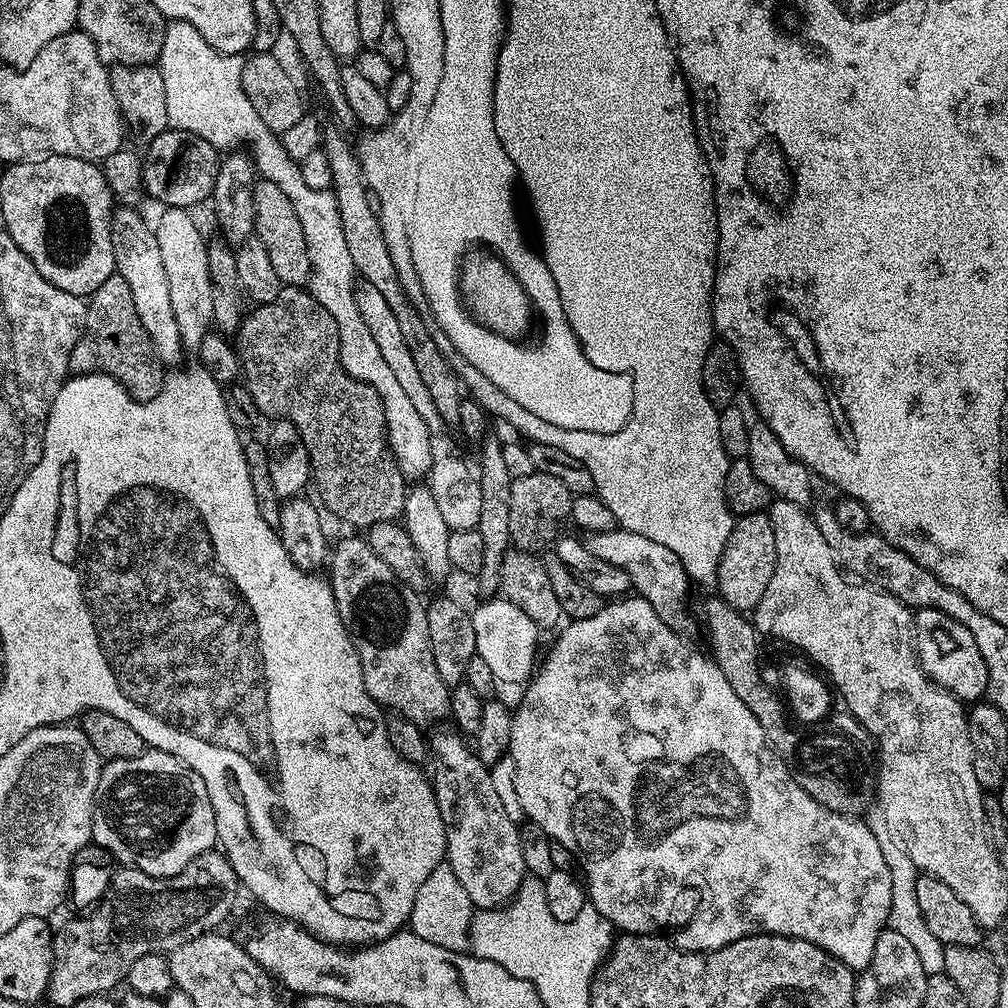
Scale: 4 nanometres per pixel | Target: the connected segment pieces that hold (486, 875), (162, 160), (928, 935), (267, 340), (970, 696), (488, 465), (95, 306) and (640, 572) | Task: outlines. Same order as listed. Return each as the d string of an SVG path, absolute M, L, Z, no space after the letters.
M448 726L437 727L433 731L437 732L428 736L428 755L432 764L430 783L446 830L446 862L454 870L458 882L462 882L466 894L470 894L473 906L499 908L515 896L526 879L521 829L517 821L508 817L498 799L494 782L490 782L489 765L479 759L459 731L444 727Z
M168 129L158 135L157 138L147 143L147 152L144 152L144 168L143 168L143 184L145 193L162 202L161 205L172 208L193 209L194 205L211 197L213 184L217 178L217 170L219 168L220 154L212 144L206 142L205 139L198 138L197 135L190 134L188 131L178 131L176 129Z
M879 810L869 811L866 823L870 834L878 838L878 846L882 850L882 858L886 858L886 867L890 870L890 914L888 915L888 927L894 930L894 934L902 934L910 942L910 947L918 953L918 959L922 961L922 970L929 976L938 976L944 970L945 944L934 938L934 933L926 927L926 921L922 918L922 909L918 907L918 886L916 877L918 869L906 854L906 846L902 846L902 838L894 834L894 826L886 822L886 814Z
M284 286L281 287L278 298L274 298L274 302L269 304L257 304L245 315L240 321L240 330L238 333L238 351L240 354L240 370L242 373L242 383L247 388L249 394L254 398L254 402L258 406L261 417L279 418L288 420L298 430L298 434L302 438L302 442L308 451L308 457L312 463L311 483L316 484L316 488L320 491L319 503L325 509L329 508L334 515L340 520L345 520L348 524L353 524L356 528L367 530L373 528L378 522L386 522L387 520L396 520L404 511L404 494L406 491L406 477L404 471L398 466L396 455L392 453L392 447L388 445L388 423L386 422L386 414L384 413L384 403L378 394L378 390L374 390L374 386L370 386L365 380L354 378L342 366L340 361L340 339L338 338L338 322L334 322L334 318L330 314L330 310L326 310L326 306L322 306L313 298L311 291L305 290L300 286Z
M917 608L914 612L916 622L916 656L922 670L936 685L945 688L951 696L961 702L976 702L988 691L986 662L978 651L974 634L954 618L942 614L942 610Z
M489 430L479 441L480 448L480 468L478 467L477 480L479 490L482 491L481 517L476 523L476 528L482 537L483 561L482 568L477 576L479 582L479 592L481 597L492 598L499 593L501 562L505 554L511 549L510 536L510 486L512 485L512 475L507 469L503 460L503 439L494 430Z
M118 274L106 278L106 282L92 292L87 306L84 332L70 350L69 373L85 376L101 372L120 383L133 400L152 400L162 387L162 365L152 364L152 368L148 368L148 348L152 343L138 318L138 310L134 310L134 298L130 286L126 286L126 278Z
M619 526L610 532L589 532L583 537L583 542L586 550L590 550L590 554L598 558L606 558L610 566L618 566L621 570L626 570L626 574L630 574L632 588L640 597L650 602L650 606L654 606L656 613L675 632L687 633L687 628L692 624L691 618L688 617L690 581L688 572L682 566L678 554L674 554L672 550L666 550L666 546L651 541L643 534L634 534Z

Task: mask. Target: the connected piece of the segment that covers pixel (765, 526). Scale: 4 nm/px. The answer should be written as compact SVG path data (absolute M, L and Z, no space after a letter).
M767 515L739 517L724 547L722 562L718 566L718 574L714 581L715 587L720 587L719 599L725 600L730 607L737 608L739 612L751 613L762 598L766 586L770 586L770 578L774 578L775 565L774 534Z

